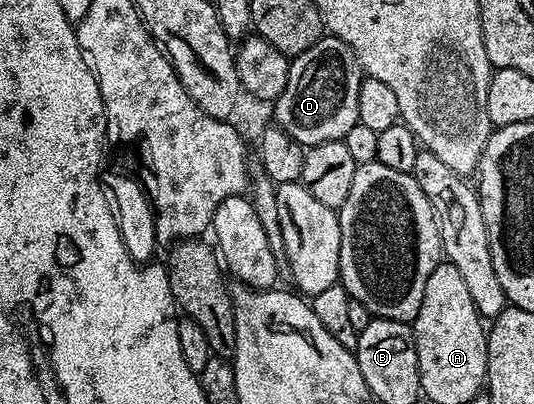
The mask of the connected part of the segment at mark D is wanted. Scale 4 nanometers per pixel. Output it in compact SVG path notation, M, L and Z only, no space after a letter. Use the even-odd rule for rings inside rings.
M323 35L311 48L289 61L287 85L273 101L273 123L303 146L345 140L358 122L360 82L364 73L356 54L335 36Z

